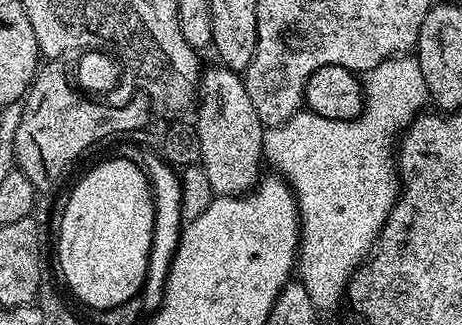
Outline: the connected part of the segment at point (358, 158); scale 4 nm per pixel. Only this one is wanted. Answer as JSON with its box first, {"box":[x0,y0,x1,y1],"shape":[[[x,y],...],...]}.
{"box":[263,57,429,309],"shape":[[[415,57],[381,61],[373,70],[366,72],[362,84],[363,112],[356,119],[326,119],[303,109],[279,127],[268,127],[263,133],[266,162],[271,162],[279,170],[276,172],[286,179],[299,207],[297,279],[305,285],[305,293],[309,293],[316,309],[331,307],[334,303],[342,304],[351,274],[362,267],[372,254],[375,241],[401,190],[393,162],[397,136],[406,131],[415,116],[426,108],[423,106],[429,103],[425,77],[421,77],[419,60]]]}

